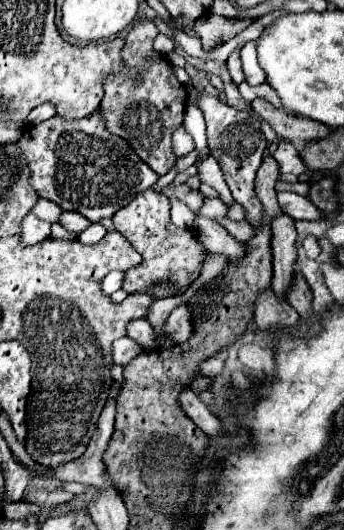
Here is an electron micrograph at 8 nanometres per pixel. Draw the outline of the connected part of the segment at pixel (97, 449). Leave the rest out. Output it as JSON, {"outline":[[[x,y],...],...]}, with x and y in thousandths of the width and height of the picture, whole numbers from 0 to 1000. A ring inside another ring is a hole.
{"outline":[[[314,760],[291,783],[291,794],[262,828],[256,851],[215,874],[180,877],[163,889],[151,889],[157,900],[180,908],[227,908],[227,911],[273,915],[279,923],[302,923],[308,908],[320,904],[314,885],[302,877],[302,855],[326,825],[326,802],[331,802],[331,760]]]}

